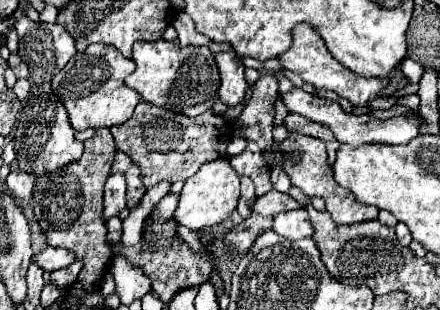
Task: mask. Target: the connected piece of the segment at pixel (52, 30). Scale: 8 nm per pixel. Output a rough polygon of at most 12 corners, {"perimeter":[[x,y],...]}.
{"perimeter":[[16,20],[18,54],[32,84],[52,78],[76,54],[60,24]]}

